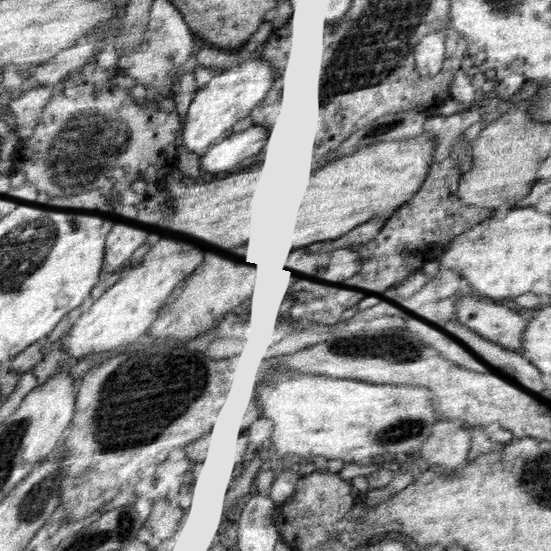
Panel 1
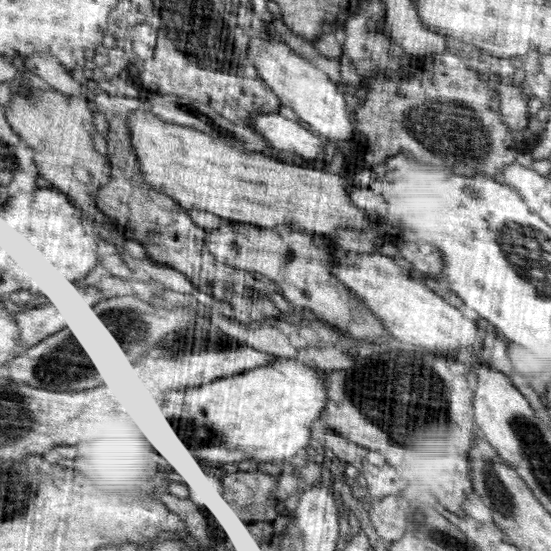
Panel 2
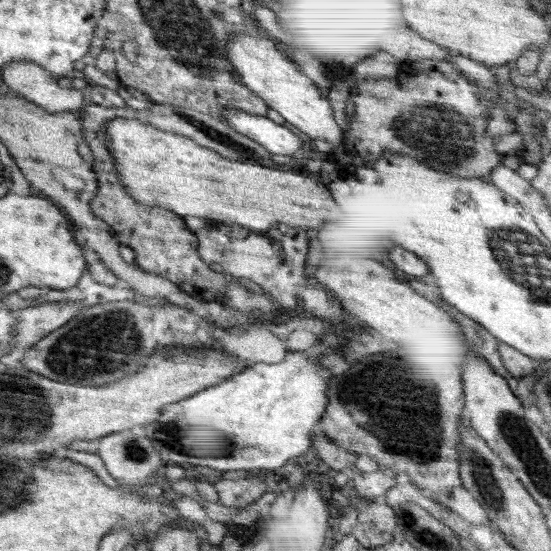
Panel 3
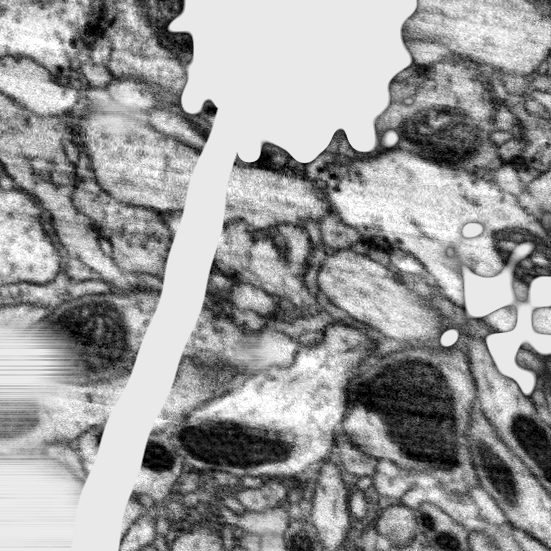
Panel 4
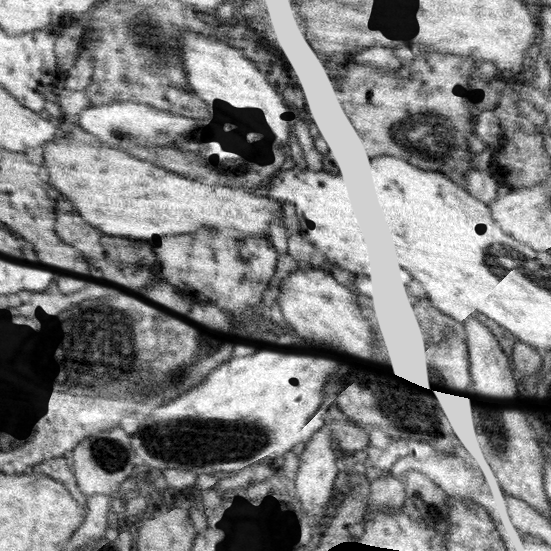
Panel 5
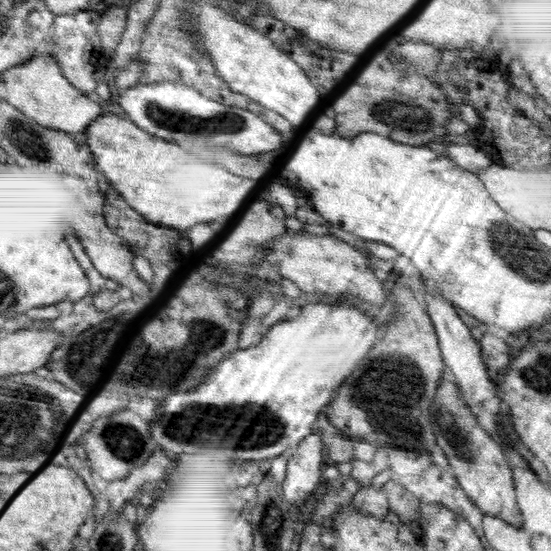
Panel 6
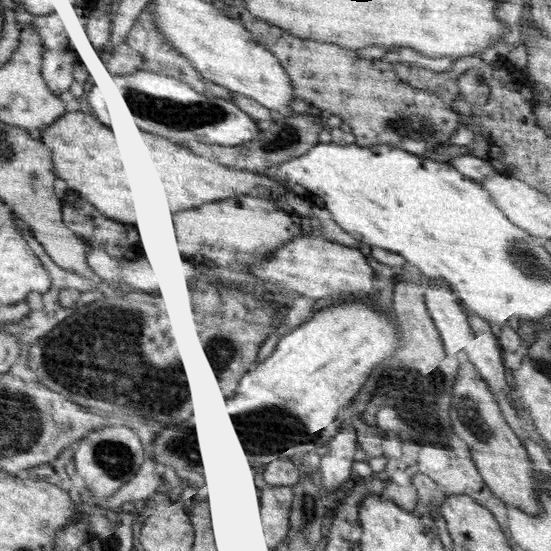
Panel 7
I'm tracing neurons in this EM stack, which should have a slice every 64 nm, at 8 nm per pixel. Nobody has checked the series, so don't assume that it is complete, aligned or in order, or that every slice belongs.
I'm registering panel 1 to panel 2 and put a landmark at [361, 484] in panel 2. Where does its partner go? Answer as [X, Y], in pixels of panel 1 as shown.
[189, 482]

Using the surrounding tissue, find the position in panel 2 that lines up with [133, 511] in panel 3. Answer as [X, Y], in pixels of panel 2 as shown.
[124, 517]

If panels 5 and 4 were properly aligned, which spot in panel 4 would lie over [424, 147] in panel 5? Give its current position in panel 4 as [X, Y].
[436, 140]

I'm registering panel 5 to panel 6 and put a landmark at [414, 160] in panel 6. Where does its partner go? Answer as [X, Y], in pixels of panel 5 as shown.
[423, 183]

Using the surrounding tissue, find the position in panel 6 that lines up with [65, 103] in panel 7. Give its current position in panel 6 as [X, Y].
[94, 105]

